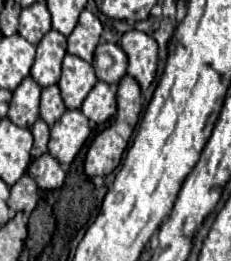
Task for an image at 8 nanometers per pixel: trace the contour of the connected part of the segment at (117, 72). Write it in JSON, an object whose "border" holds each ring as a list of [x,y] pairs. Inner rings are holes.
{"border":[[[100,43],[96,47],[96,53],[94,53],[94,69],[96,69],[96,77],[104,83],[110,83],[110,85],[116,85],[124,75],[126,75],[126,53],[120,49],[120,45],[116,43]],[[102,53],[108,53],[112,57],[112,65],[108,69],[100,69],[96,65],[96,57],[102,55]]]}

